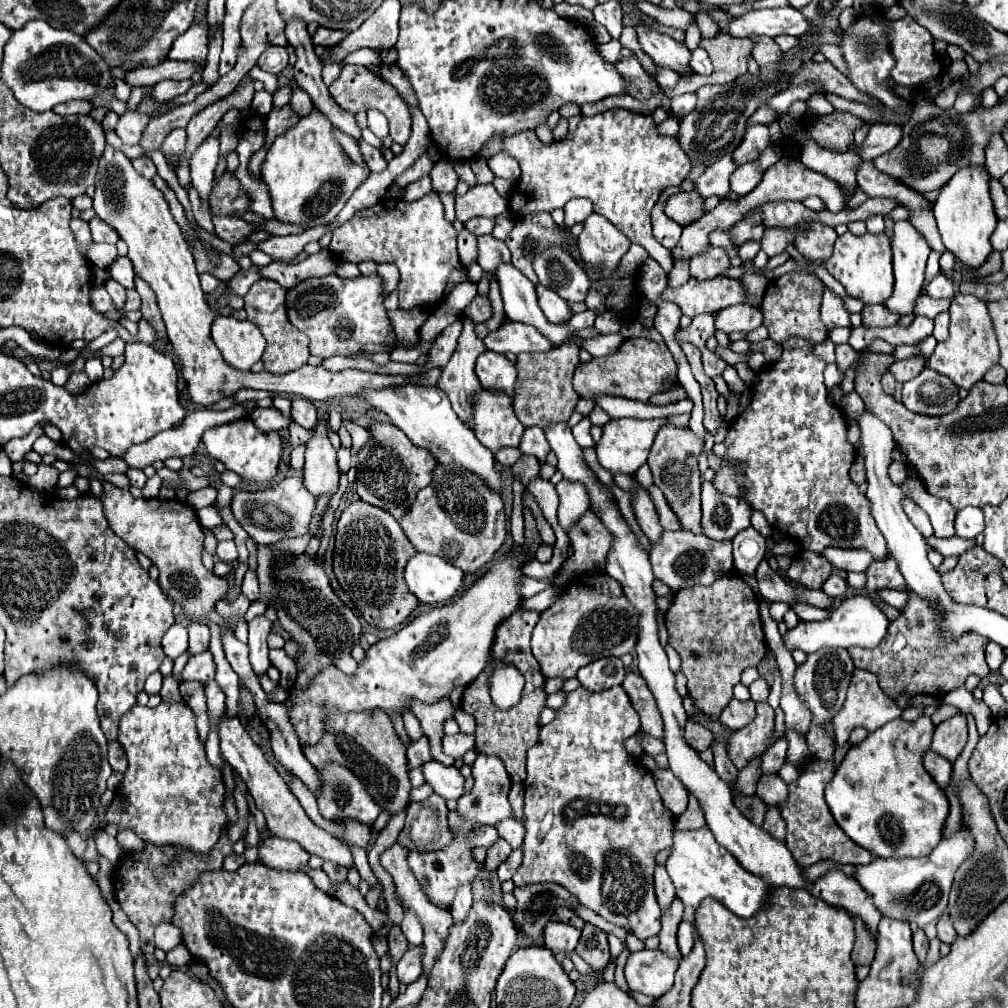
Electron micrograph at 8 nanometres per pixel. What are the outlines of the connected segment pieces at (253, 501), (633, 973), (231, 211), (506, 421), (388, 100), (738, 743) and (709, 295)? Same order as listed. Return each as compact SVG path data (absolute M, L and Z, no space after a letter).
M286 478L266 490L236 492L230 508L232 508L234 518L248 532L248 536L256 540L256 544L274 544L282 538L304 536L310 532L310 522L314 518L316 498L306 492L300 478Z
M662 950L632 952L626 962L626 982L630 990L660 998L674 986L674 974L680 966L678 958L662 954Z
M224 172L220 178L214 178L214 186L208 200L212 216L244 214L250 208L250 196L246 194L246 190L242 190L240 182L232 172Z
M484 386L472 396L472 430L492 452L504 446L516 448L524 432L514 414L512 398L500 390L484 390Z
M344 66L338 80L330 84L330 94L332 98L348 112L358 112L358 110L368 110L368 108L378 108L390 122L390 136L398 144L406 144L410 138L410 126L412 126L412 116L408 112L408 104L402 100L402 96L396 92L396 88L382 78L374 76L368 68L364 66Z
M758 702L756 720L734 732L728 746L728 756L734 766L744 768L756 754L762 754L772 740L774 730L774 710L768 702Z
M712 278L712 280L690 280L684 286L672 290L666 286L662 292L664 300L672 300L680 306L682 314L694 318L704 312L716 312L726 306L738 304L746 300L746 290L742 288L740 280L732 278Z

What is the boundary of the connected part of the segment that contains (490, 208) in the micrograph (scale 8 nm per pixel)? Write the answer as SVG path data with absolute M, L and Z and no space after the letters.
M492 184L472 186L464 196L456 196L456 218L464 224L476 216L496 218L508 212L508 200L502 198Z

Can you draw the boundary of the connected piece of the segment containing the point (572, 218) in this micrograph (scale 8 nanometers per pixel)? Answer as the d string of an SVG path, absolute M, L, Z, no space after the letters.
M576 198L576 200L570 200L566 206L564 206L564 214L566 214L566 228L572 228L574 224L578 222L584 222L590 214L592 214L592 202L588 202L586 198Z

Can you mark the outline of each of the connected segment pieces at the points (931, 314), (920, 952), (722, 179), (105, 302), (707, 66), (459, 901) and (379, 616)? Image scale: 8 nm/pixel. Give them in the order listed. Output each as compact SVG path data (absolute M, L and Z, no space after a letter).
M922 292L918 296L918 302L914 304L914 314L926 316L926 318L936 318L940 312L948 310L948 306L950 306L950 300L936 300L936 298L930 298L926 292Z
M924 930L914 932L914 952L916 952L918 960L924 964L926 962L926 952L928 952L928 938L926 938Z
M726 154L714 166L708 166L704 174L696 180L696 192L700 192L704 198L708 196L718 196L726 198L730 192L730 174L736 170L736 162L732 162L732 156Z
M100 284L100 286L94 286L92 292L90 292L90 296L92 296L92 306L94 306L94 310L100 310L100 312L114 310L112 300L110 300L110 296L108 296L108 292L106 292L106 288L104 288L102 284Z
M698 48L692 52L692 58L690 58L690 66L696 74L702 74L702 76L710 76L714 72L714 66L710 64L710 58L706 54L706 50Z
M462 886L454 898L454 910L452 910L452 918L454 922L464 922L468 912L470 912L470 906L472 906L472 890L466 886Z
M356 500L342 512L332 566L338 584L368 624L376 628L396 628L420 604L402 578L402 570L414 554L418 552L414 552L414 546L410 546L410 540L402 534L400 524L382 508Z

